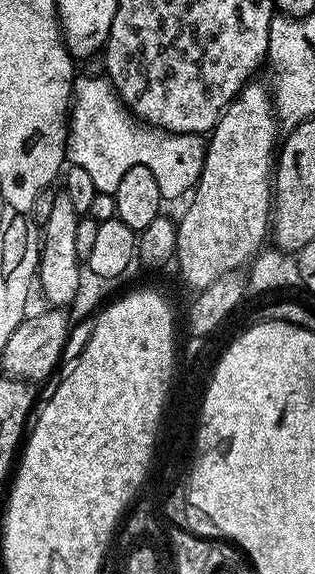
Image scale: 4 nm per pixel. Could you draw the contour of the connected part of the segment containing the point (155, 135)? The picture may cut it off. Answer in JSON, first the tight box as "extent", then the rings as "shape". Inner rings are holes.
{"extent":[66,74,207,202],"shape":[[[80,74],[74,78],[67,122],[66,160],[87,171],[98,193],[113,195],[127,170],[143,165],[155,177],[164,202],[184,198],[201,177],[206,147],[207,141],[202,134],[169,133],[137,120],[104,76]]]}

